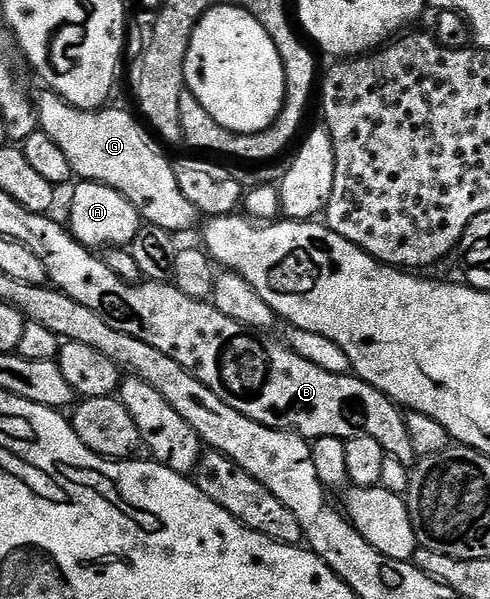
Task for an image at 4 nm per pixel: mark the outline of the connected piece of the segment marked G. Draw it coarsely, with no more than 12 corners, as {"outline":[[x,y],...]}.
{"outline":[[36,94],[74,178],[103,183],[171,234],[199,220],[173,161],[125,109]]}

